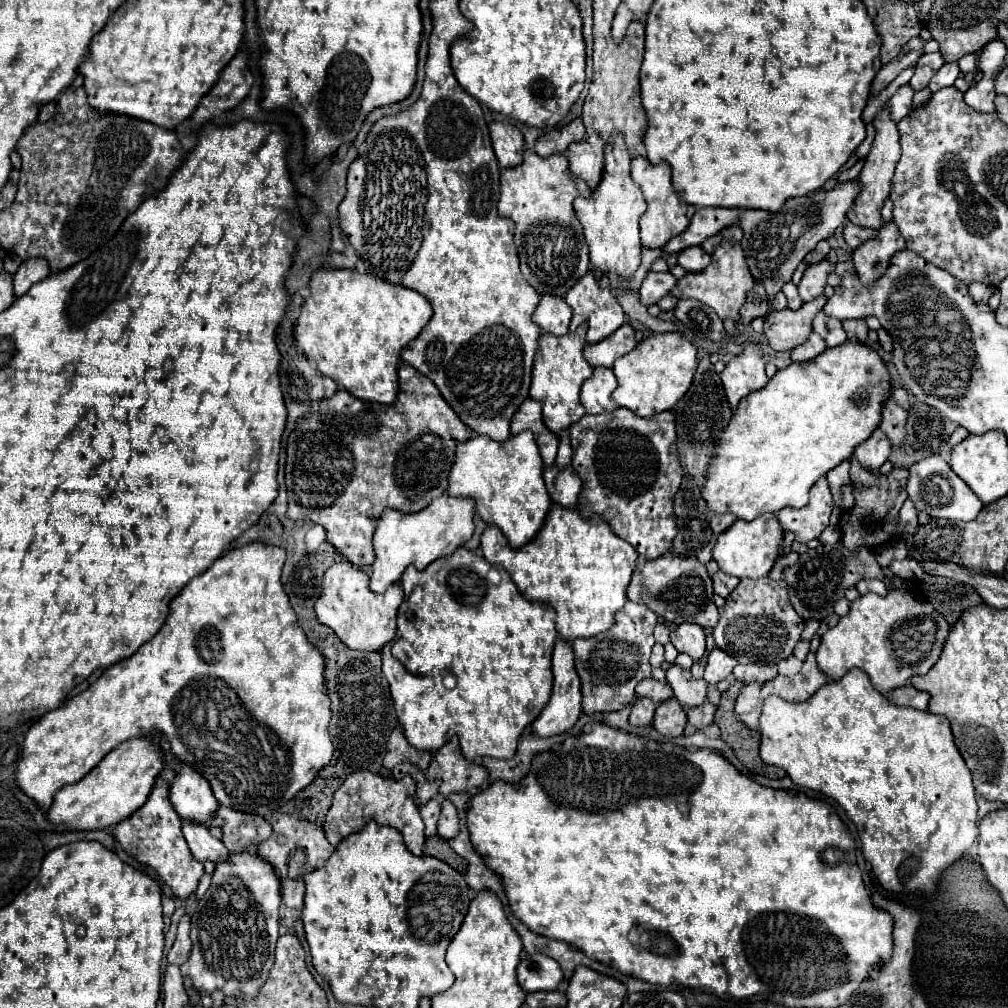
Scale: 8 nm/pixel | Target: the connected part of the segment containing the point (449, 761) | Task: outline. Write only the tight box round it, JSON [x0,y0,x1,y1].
[427,736,487,796]

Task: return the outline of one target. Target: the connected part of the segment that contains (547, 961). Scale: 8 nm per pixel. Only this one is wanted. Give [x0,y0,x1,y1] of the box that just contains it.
[517,954,563,992]

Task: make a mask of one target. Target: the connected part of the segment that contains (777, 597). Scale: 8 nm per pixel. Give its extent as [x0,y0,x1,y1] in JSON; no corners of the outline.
[713,576,805,664]

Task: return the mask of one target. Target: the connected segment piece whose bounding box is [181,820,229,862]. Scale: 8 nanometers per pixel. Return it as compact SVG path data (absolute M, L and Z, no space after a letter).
M187 820L181 822L181 832L195 856L195 860L225 860L227 858L227 848L217 840L215 836L209 834L209 828L205 824L187 824Z

